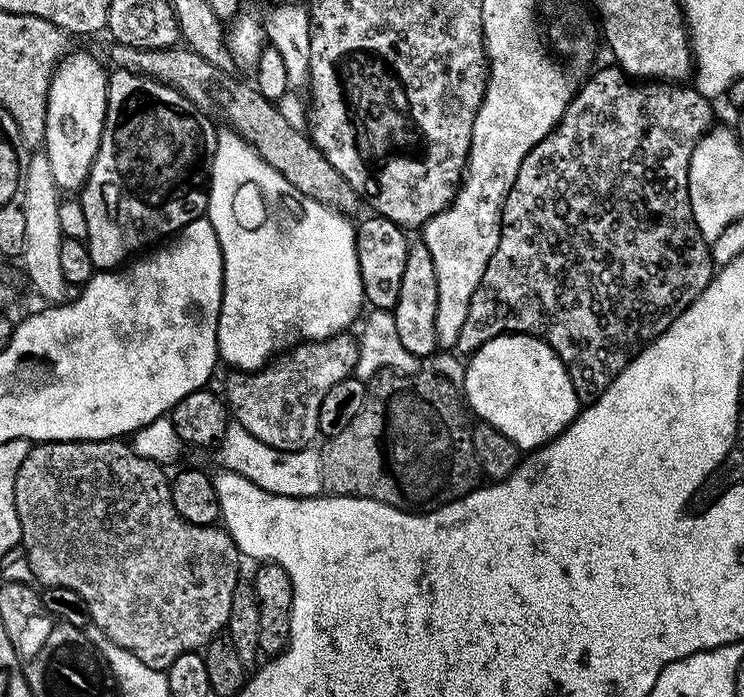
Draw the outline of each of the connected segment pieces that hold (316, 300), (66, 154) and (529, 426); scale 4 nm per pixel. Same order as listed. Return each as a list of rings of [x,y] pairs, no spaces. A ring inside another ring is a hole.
[[[220,130],[216,134],[216,149],[212,163],[212,178],[208,186],[208,211],[206,219],[214,226],[214,234],[218,234],[218,242],[224,259],[224,297],[220,303],[218,314],[218,334],[216,335],[216,351],[219,359],[229,364],[229,369],[241,372],[257,372],[269,360],[310,340],[325,340],[337,336],[339,332],[348,332],[351,324],[361,315],[360,307],[365,307],[362,278],[358,270],[358,254],[356,253],[356,229],[353,221],[345,213],[334,208],[327,208],[324,204],[314,202],[314,198],[302,195],[270,162],[266,162],[254,149],[249,146],[244,137],[231,130]]]
[[[88,52],[64,57],[52,75],[46,102],[46,134],[43,155],[50,162],[54,182],[61,193],[76,194],[84,187],[102,142],[104,120],[108,117],[109,73]]]
[[[495,336],[467,357],[464,368],[462,395],[471,415],[506,434],[521,450],[535,450],[549,444],[572,424],[582,407],[574,394],[568,367],[538,336]]]

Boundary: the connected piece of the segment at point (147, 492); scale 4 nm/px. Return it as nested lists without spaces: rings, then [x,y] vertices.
[[[123,439],[114,440],[53,440],[36,442],[31,445],[18,466],[18,474],[14,482],[14,506],[18,510],[20,523],[20,544],[24,548],[24,556],[28,559],[28,568],[32,571],[31,579],[44,588],[65,588],[79,594],[82,602],[88,607],[88,619],[95,627],[106,634],[113,642],[118,642],[122,650],[130,650],[134,658],[146,662],[146,666],[167,670],[178,658],[178,654],[200,652],[205,644],[215,636],[221,635],[228,627],[230,618],[230,602],[234,602],[234,586],[241,579],[240,563],[242,557],[236,549],[234,538],[228,529],[216,524],[195,524],[186,522],[178,510],[174,510],[172,501],[172,485],[170,476],[161,465],[152,460],[142,458],[131,443]]]

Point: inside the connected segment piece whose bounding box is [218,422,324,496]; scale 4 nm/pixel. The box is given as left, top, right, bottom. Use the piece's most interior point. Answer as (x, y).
(298, 473)

